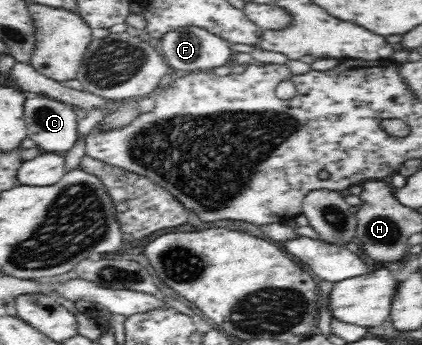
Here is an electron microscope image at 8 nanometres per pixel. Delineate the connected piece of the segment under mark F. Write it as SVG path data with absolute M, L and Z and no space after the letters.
M188 26L165 33L160 39L160 49L164 61L172 68L174 74L190 73L194 71L209 71L214 67L229 65L235 55L230 50L232 43L226 39L202 28Z

